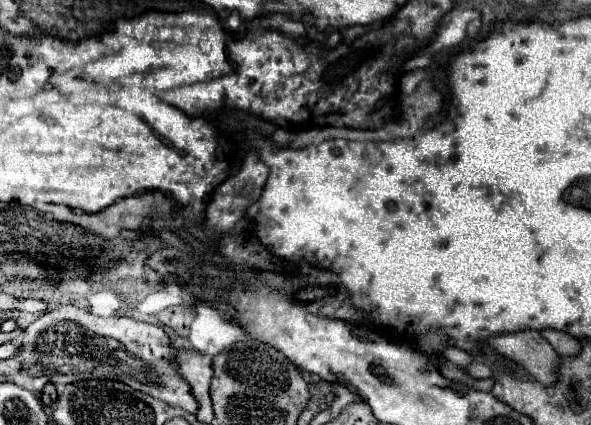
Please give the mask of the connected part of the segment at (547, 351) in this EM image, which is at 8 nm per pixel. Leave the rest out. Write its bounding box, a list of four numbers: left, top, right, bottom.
[489,330,561,386]

